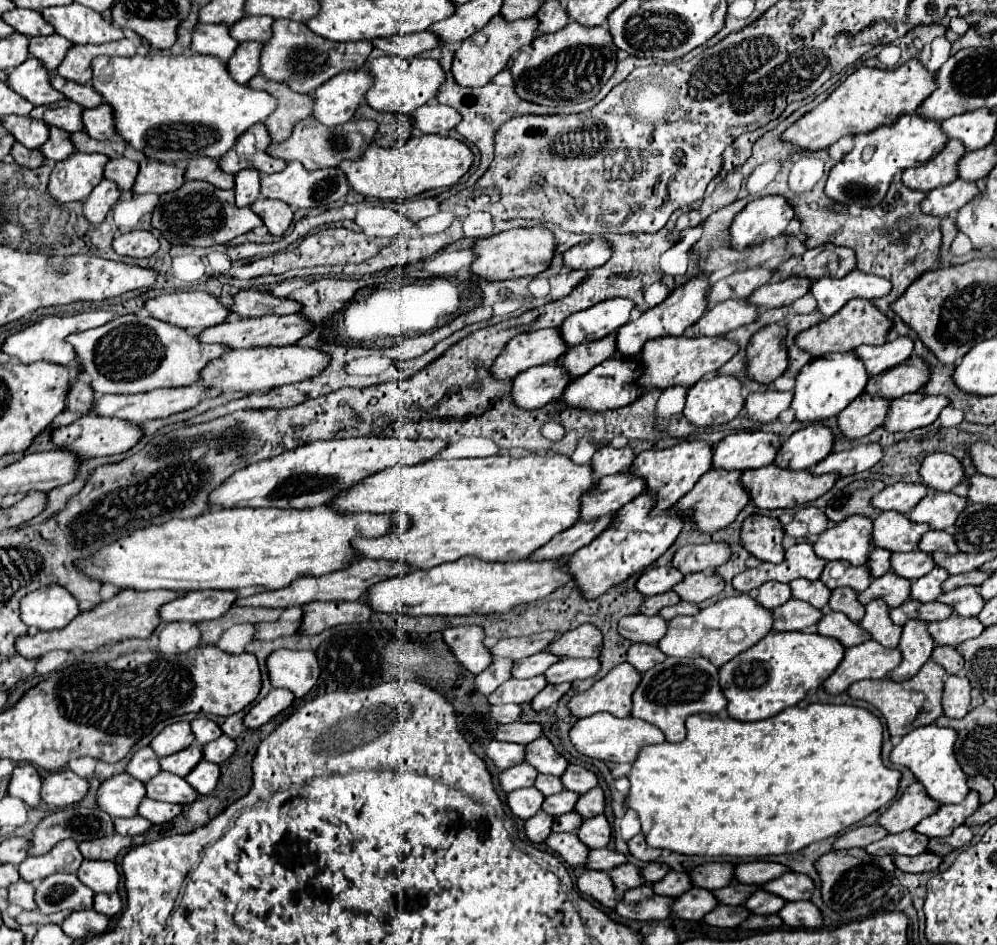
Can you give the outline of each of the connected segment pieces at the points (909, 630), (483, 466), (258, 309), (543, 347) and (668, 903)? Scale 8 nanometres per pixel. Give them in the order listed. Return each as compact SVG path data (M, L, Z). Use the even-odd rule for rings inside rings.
M912 619L902 627L902 639L900 639L900 651L902 651L902 663L898 669L890 673L890 679L906 681L914 677L920 667L930 659L934 649L934 639L928 633L928 623L920 619Z
M494 455L494 457L478 457L478 459L432 459L432 461L424 461L424 463L418 463L418 465L402 465L402 467L392 467L392 469L384 469L380 473L374 473L370 477L366 477L364 481L358 481L352 489L346 489L344 493L338 493L338 497L334 497L334 501L330 501L328 505L332 509L336 509L338 513L342 515L354 515L354 513L376 513L376 515L392 515L392 517L398 517L398 515L406 515L410 519L410 525L408 529L400 531L400 527L394 523L394 527L382 535L382 537L354 537L352 539L352 549L354 549L354 555L356 559L386 559L386 561L400 561L412 569L430 569L434 565L440 565L440 563L448 563L448 561L458 561L460 557L478 557L482 561L500 561L500 563L506 563L506 561L518 561L522 557L528 557L532 555L538 547L542 547L544 543L548 543L556 533L562 533L564 529L572 527L576 521L578 521L578 515L580 515L580 495L586 493L590 487L594 487L594 479L592 479L592 469L590 465L576 465L572 463L568 457L564 455L554 455L554 457L544 457L544 455L528 455L528 457L522 457L522 459L516 459L516 457L510 457L510 455Z
M256 289L236 293L232 297L232 305L228 309L230 309L230 313L236 313L242 319L298 313L298 305L294 305L294 301L276 299L276 297L272 297L268 293L262 293L262 291L256 291Z
M538 329L530 333L520 333L508 341L502 353L494 359L490 373L498 381L512 381L518 373L542 365L554 363L560 355L566 353L566 345L560 339L558 329Z
M642 885L636 889L628 889L622 901L616 905L616 913L624 919L636 921L652 921L666 919L672 915L674 897L664 897L652 891L650 885Z

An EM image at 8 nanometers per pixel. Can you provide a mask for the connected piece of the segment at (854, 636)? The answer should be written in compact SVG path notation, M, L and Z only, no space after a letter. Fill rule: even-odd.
M826 613L818 623L818 633L826 637L838 639L844 647L854 647L870 639L870 633L866 633L856 621L848 619L844 613Z

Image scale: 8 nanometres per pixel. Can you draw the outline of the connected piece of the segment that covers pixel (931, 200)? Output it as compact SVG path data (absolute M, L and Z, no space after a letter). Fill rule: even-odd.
M956 179L950 185L944 185L926 193L926 197L922 199L922 213L936 215L936 217L952 215L962 205L966 205L970 197L974 197L974 193L978 193L976 183L966 183Z

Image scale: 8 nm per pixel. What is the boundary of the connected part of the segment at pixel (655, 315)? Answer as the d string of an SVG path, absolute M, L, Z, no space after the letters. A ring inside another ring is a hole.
M698 275L692 281L688 281L686 285L676 287L670 293L670 297L666 297L660 305L644 311L638 319L628 321L626 325L622 325L618 329L618 337L616 337L616 355L622 357L622 359L636 359L646 341L656 339L656 337L668 337L668 335L684 335L684 331L688 327L692 327L694 321L700 319L702 313L708 309L706 289L708 289L706 277Z

